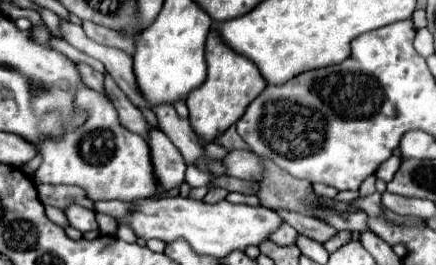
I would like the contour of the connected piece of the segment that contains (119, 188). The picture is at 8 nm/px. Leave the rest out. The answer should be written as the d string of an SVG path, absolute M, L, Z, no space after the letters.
M81 85L75 97L77 107L89 111L89 119L75 129L75 133L65 135L61 141L47 141L41 145L43 167L35 173L35 183L49 185L77 185L85 191L91 201L99 199L119 199L133 201L141 197L153 197L165 193L159 185L151 163L151 149L139 139L139 135L129 133L117 119L117 111L111 101L93 89Z

